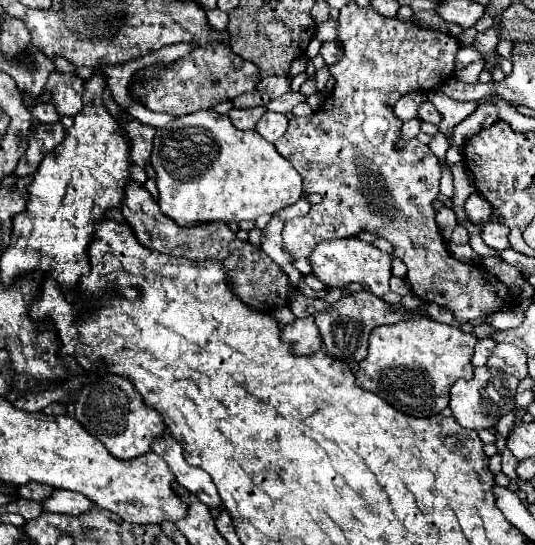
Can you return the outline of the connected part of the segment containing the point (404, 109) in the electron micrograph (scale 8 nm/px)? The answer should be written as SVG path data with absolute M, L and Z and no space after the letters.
M414 91L400 98L394 106L394 112L398 114L403 122L415 118L418 115L418 108L421 103L427 101L427 93Z

